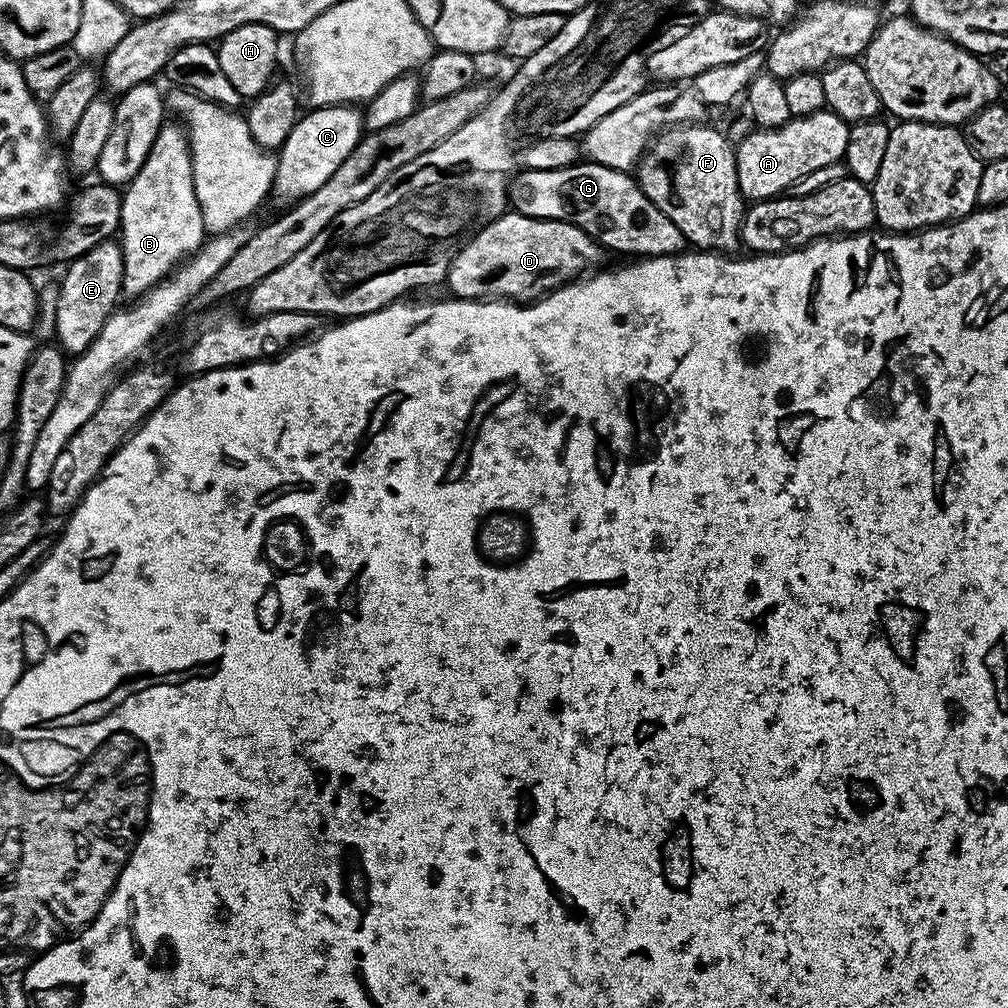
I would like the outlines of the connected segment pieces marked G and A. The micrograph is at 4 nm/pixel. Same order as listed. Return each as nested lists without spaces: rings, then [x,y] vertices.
[[[577,162],[554,170],[517,171],[508,190],[508,199],[517,212],[543,220],[570,222],[605,249],[625,252],[628,258],[674,256],[686,248],[682,230],[646,198],[635,175],[607,168],[604,164]]]
[[[830,110],[809,116],[797,116],[781,128],[752,130],[735,149],[736,177],[741,194],[749,201],[771,200],[779,197],[806,174],[822,170],[822,166],[841,163],[847,150],[849,123]]]

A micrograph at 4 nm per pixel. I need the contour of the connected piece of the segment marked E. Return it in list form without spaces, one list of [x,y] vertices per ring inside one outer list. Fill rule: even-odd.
[[[115,239],[103,240],[98,246],[86,250],[77,260],[71,261],[67,265],[64,277],[60,280],[60,293],[56,296],[56,336],[59,347],[63,348],[65,353],[79,354],[85,352],[98,338],[102,326],[106,326],[106,318],[115,312],[122,300],[122,278],[124,277],[124,259],[119,243]]]

